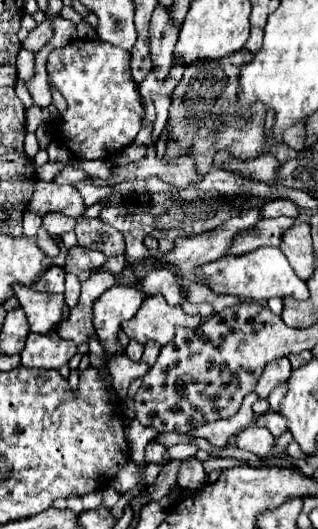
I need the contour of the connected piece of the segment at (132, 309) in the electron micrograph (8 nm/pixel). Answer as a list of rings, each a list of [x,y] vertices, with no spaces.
[[[115,284],[97,300],[93,308],[93,324],[97,328],[101,346],[107,352],[107,358],[115,352],[123,352],[123,348],[119,348],[115,342],[117,332],[121,322],[129,320],[141,308],[145,296],[147,294],[143,294],[139,288],[123,288],[121,284]]]

